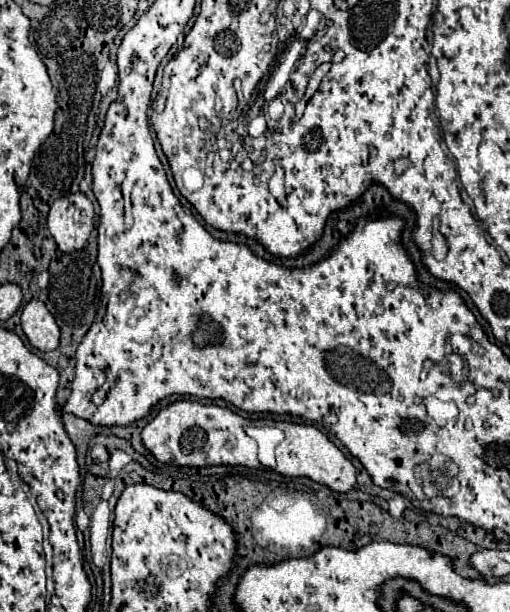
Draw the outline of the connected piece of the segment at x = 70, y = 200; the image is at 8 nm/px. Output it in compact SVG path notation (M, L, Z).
M81 192L55 200L49 210L47 226L61 252L83 250L95 228L91 200Z

